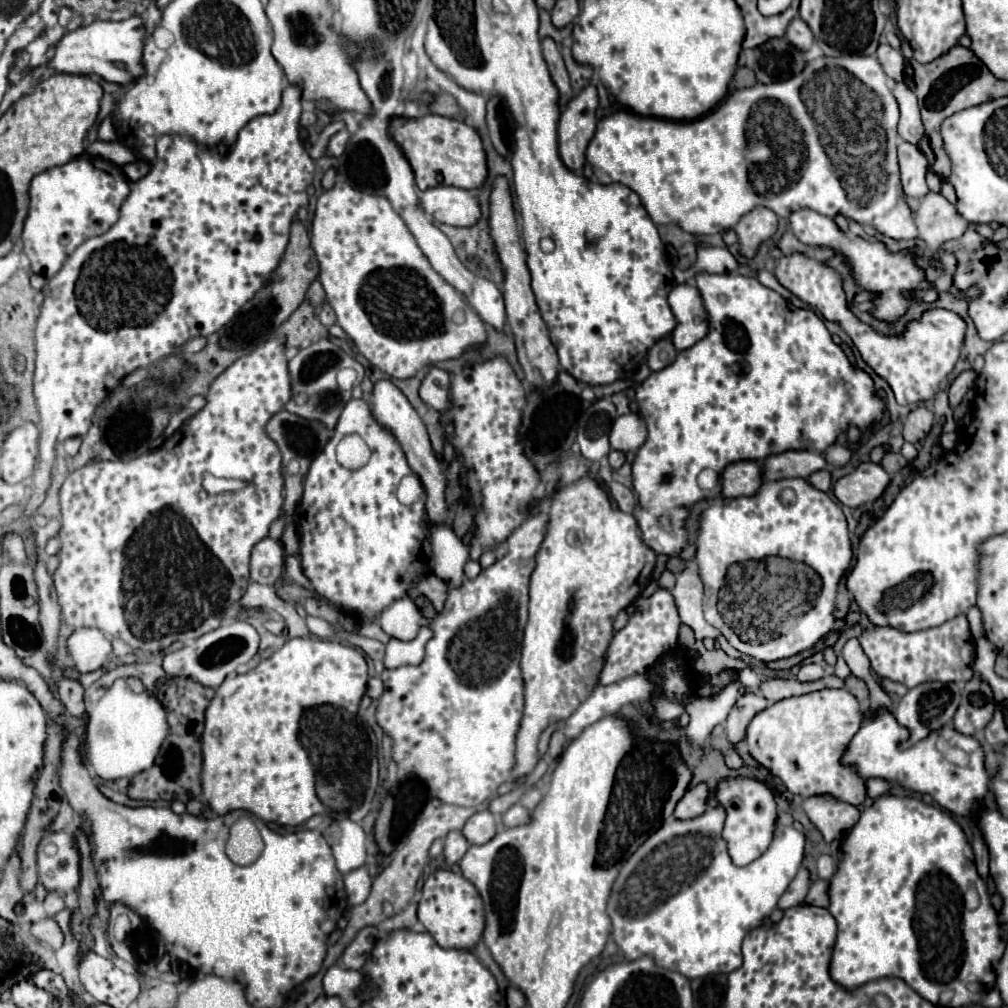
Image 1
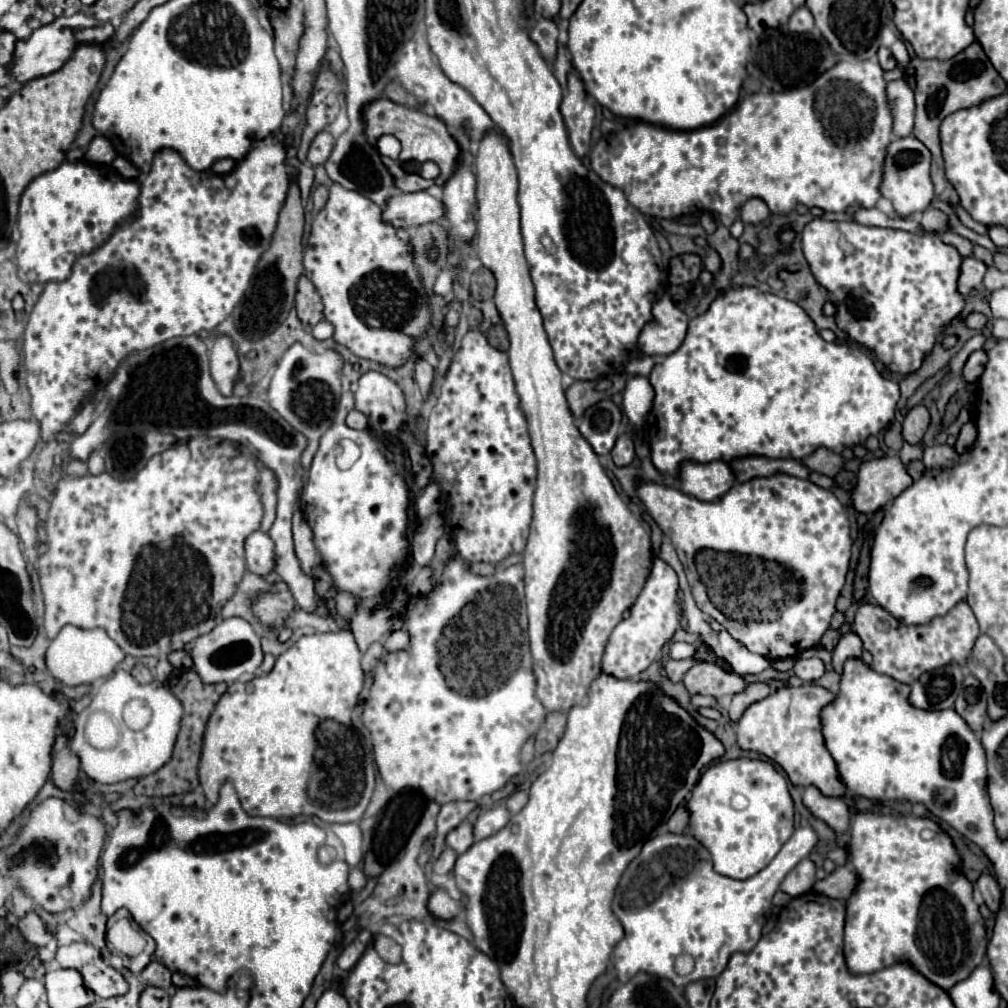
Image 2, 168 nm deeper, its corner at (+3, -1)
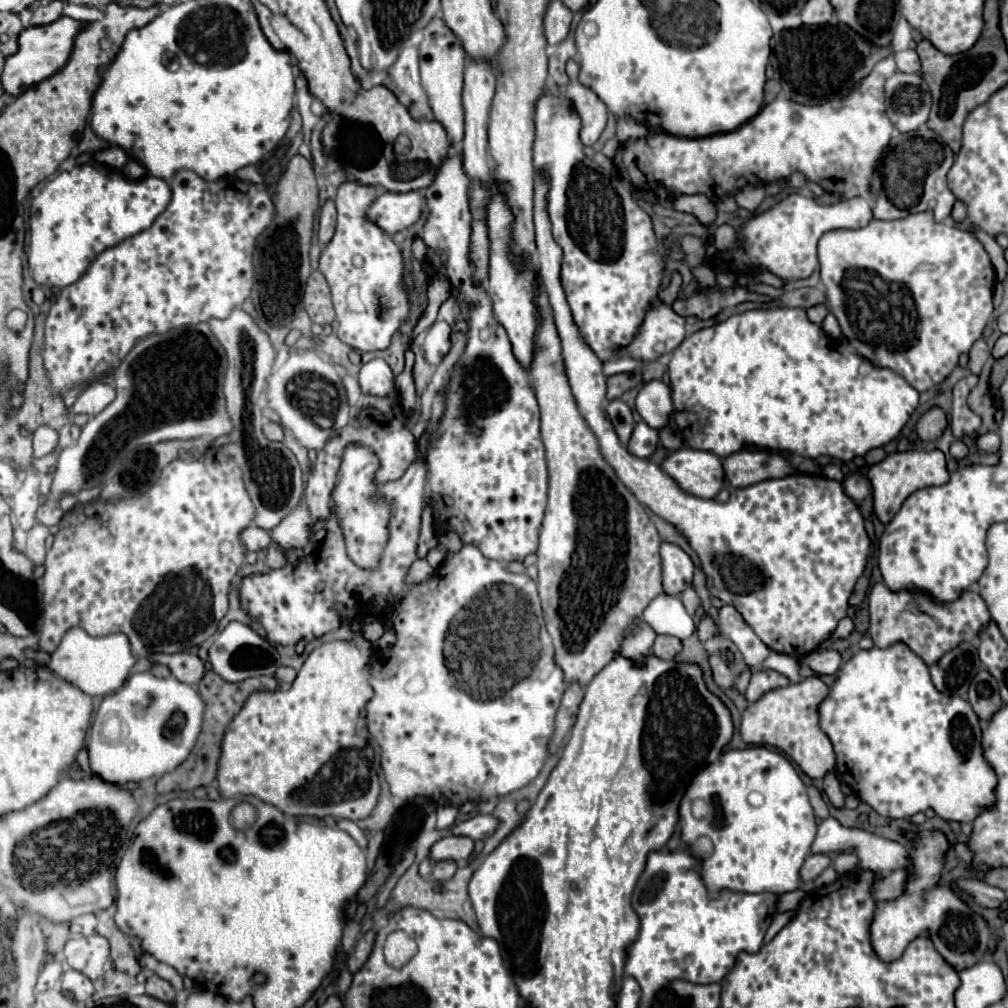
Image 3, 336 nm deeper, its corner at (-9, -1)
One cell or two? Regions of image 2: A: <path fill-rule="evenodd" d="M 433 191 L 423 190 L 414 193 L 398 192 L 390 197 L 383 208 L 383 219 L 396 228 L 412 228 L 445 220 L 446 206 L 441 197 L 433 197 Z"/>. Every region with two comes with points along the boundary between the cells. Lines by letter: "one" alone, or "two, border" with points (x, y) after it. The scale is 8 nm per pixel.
A: one

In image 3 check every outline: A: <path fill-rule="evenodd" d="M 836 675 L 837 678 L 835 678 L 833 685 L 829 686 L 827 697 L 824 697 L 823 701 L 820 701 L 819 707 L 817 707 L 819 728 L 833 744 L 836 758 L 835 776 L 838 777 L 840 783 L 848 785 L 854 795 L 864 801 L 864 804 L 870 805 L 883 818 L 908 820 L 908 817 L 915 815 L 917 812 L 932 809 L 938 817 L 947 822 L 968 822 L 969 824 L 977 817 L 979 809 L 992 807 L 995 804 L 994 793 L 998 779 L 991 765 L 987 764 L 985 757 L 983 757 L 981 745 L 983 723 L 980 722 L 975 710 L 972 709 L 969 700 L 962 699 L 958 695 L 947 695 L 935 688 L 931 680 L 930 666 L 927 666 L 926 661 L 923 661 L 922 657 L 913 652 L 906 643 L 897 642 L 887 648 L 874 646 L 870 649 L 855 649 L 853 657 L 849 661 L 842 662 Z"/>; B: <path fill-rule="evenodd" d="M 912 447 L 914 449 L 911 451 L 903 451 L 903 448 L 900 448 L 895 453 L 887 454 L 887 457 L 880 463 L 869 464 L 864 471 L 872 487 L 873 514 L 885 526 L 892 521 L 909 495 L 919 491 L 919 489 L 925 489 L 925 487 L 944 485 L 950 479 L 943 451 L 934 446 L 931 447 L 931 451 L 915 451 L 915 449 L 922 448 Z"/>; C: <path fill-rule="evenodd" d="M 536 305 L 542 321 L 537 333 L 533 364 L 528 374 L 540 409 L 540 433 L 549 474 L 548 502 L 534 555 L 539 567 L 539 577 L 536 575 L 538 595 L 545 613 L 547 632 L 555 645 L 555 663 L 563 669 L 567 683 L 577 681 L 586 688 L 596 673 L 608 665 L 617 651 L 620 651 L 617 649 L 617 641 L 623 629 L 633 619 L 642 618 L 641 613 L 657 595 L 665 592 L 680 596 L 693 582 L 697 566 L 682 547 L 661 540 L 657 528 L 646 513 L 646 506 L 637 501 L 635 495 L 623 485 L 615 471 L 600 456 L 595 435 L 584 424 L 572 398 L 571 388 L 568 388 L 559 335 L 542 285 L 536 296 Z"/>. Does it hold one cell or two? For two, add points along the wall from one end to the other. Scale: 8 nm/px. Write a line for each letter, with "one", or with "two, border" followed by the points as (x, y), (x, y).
A: one
B: one
C: two, border (662, 541), (659, 545), (659, 555), (661, 559), (661, 581), (664, 591)

